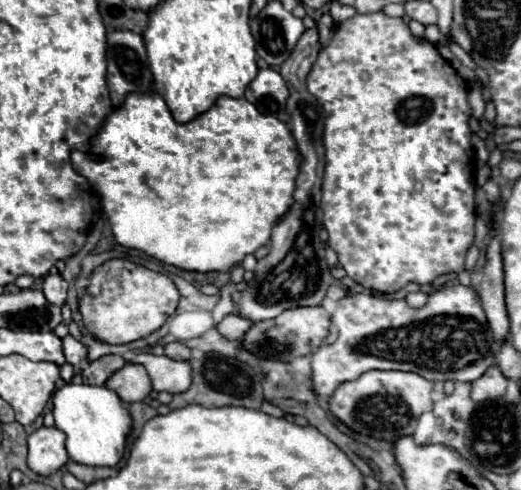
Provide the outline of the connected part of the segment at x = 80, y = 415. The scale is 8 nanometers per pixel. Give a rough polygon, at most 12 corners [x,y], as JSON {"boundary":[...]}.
{"boundary":[[67,383],[55,427],[75,463],[117,467],[131,413],[105,385]]}

